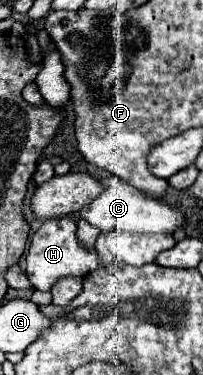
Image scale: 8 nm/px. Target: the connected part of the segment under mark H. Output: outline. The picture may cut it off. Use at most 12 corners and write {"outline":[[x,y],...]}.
{"outline":[[73,217],[47,219],[27,249],[39,291],[101,267]]}

